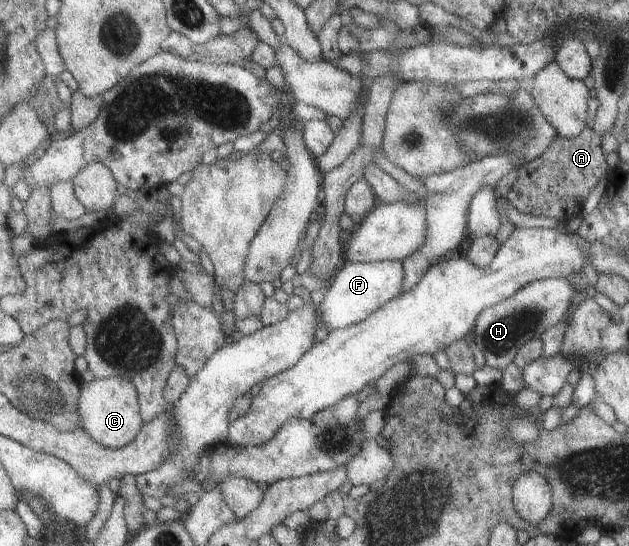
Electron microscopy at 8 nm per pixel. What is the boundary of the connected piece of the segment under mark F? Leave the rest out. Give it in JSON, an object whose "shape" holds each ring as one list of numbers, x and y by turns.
{"shape":[[403,261,344,262,330,281,327,292,317,305,321,311,322,325,329,331,345,328,364,321,403,291,405,269]]}

